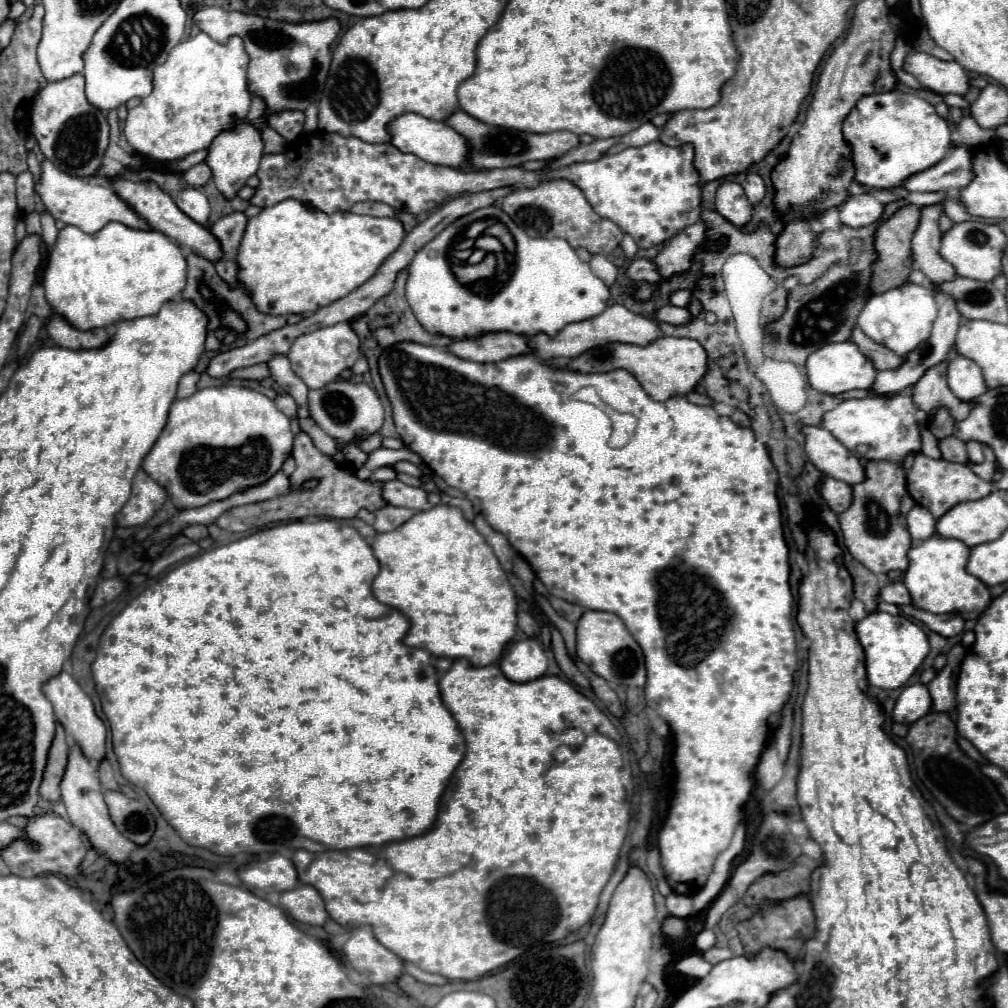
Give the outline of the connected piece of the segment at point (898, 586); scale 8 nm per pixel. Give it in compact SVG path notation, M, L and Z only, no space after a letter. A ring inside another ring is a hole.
M902 581L884 585L884 587L880 589L880 599L886 601L886 603L894 603L894 605L908 605L908 603L910 603L908 589L904 587Z

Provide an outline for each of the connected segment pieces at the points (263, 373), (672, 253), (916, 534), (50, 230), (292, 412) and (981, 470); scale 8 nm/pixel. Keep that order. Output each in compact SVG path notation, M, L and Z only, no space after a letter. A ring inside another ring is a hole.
M260 363L260 365L256 365L256 367L246 367L246 369L240 369L240 371L234 371L230 377L232 379L264 379L264 377L268 377L270 375L270 371L268 371L268 367L264 365L264 363Z
M696 221L694 225L682 229L678 235L664 243L664 249L652 259L662 281L672 275L682 275L690 271L694 255L700 251L720 251L726 247L726 239L710 239L706 233L706 223Z
M914 505L912 511L906 515L908 521L908 531L912 535L912 539L928 539L936 533L936 519L932 517L932 513L926 507Z
M42 213L42 239L44 239L44 245L46 245L46 255L52 251L54 243L56 243L56 235L58 235L58 229L54 225L52 215Z
M278 395L276 405L280 407L280 411L284 411L284 415L288 415L290 419L296 419L296 401L290 395Z
M984 445L984 457L986 457L984 463L980 463L980 465L972 465L972 463L968 463L968 467L970 467L978 477L990 481L992 475L994 475L994 471L996 471L996 463L994 463L994 453L992 453L992 449L986 447L986 445Z

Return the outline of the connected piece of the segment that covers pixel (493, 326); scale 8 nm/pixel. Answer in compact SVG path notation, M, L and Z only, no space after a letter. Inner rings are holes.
M484 207L470 215L456 219L428 245L424 245L408 267L408 303L430 333L442 333L450 339L476 337L488 331L512 331L518 335L548 333L556 335L560 327L580 319L592 319L608 305L608 287L598 279L588 263L580 261L576 251L564 239L534 239L528 237L502 209ZM478 219L498 219L508 227L516 241L514 265L486 265L474 267L474 281L458 281L448 261L448 249L454 233L462 233Z

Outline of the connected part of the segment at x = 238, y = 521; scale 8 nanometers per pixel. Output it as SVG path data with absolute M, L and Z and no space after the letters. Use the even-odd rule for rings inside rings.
M304 433L294 437L294 449L292 457L296 459L296 471L290 475L290 487L292 491L288 495L280 495L276 499L252 503L252 505L242 505L226 511L224 515L218 517L216 525L226 531L236 531L244 533L254 527L264 527L270 523L280 523L280 521L300 521L304 517L332 517L332 519L352 519L360 509L368 511L378 511L382 509L384 497L382 497L382 481L364 481L358 479L352 469L342 469L336 465L336 461L330 455L324 455L318 451L312 443L312 439ZM316 479L318 485L314 489L304 489L304 483Z

